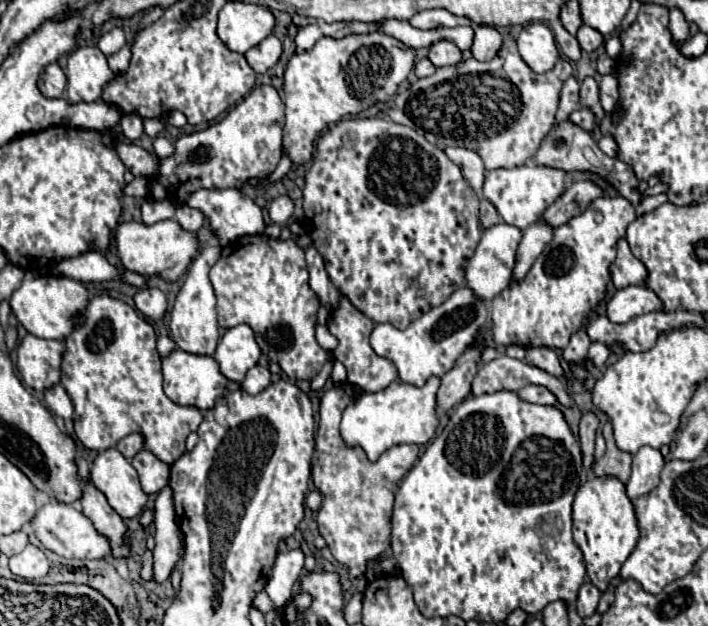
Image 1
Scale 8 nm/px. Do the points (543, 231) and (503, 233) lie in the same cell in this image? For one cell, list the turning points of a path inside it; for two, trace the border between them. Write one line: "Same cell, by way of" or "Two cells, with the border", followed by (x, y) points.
Two cells, with the border (512, 284), (512, 272), (515, 266), (517, 249), (520, 245), (520, 240), (523, 236), (523, 231)

